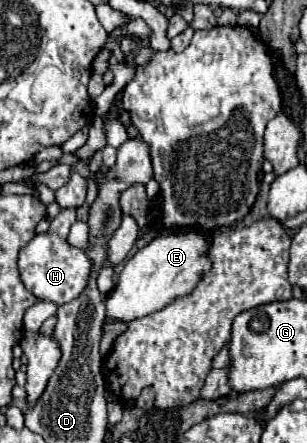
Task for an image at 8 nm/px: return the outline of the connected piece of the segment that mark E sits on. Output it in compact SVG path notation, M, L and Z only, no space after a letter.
M179 231L155 237L143 249L139 249L133 259L127 261L123 273L119 275L117 287L107 295L105 323L129 323L137 317L145 317L153 311L163 309L175 297L191 293L199 277L209 269L209 261L205 257L207 247L209 237L199 231Z

